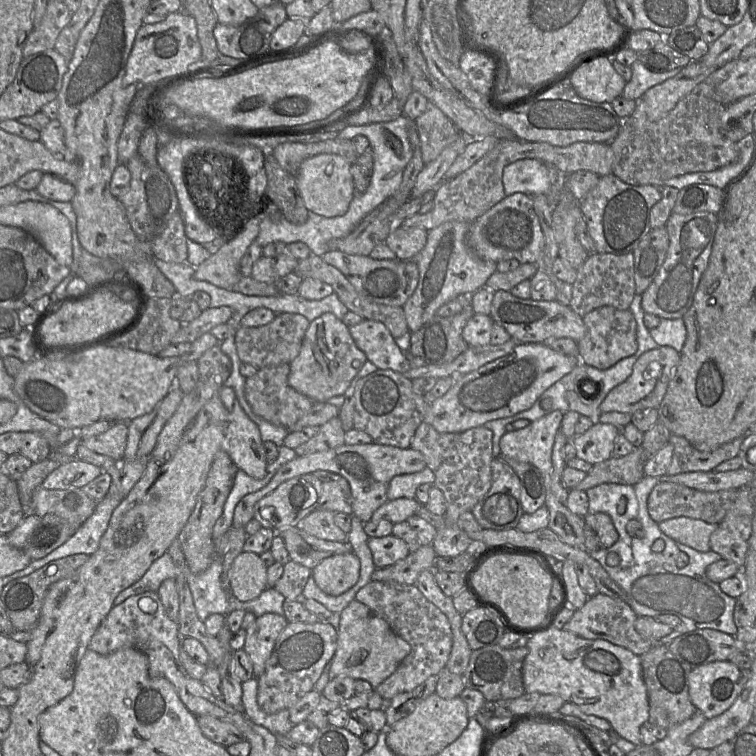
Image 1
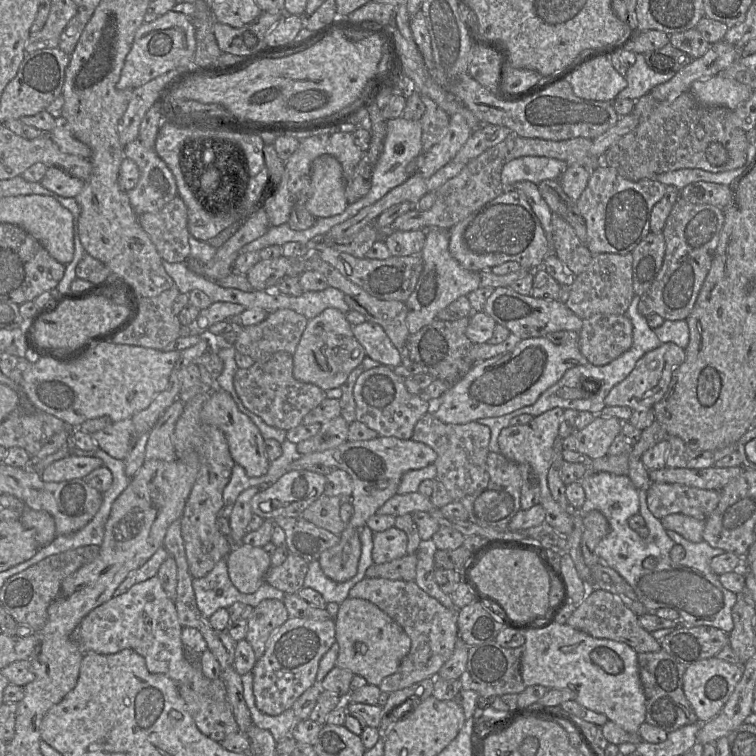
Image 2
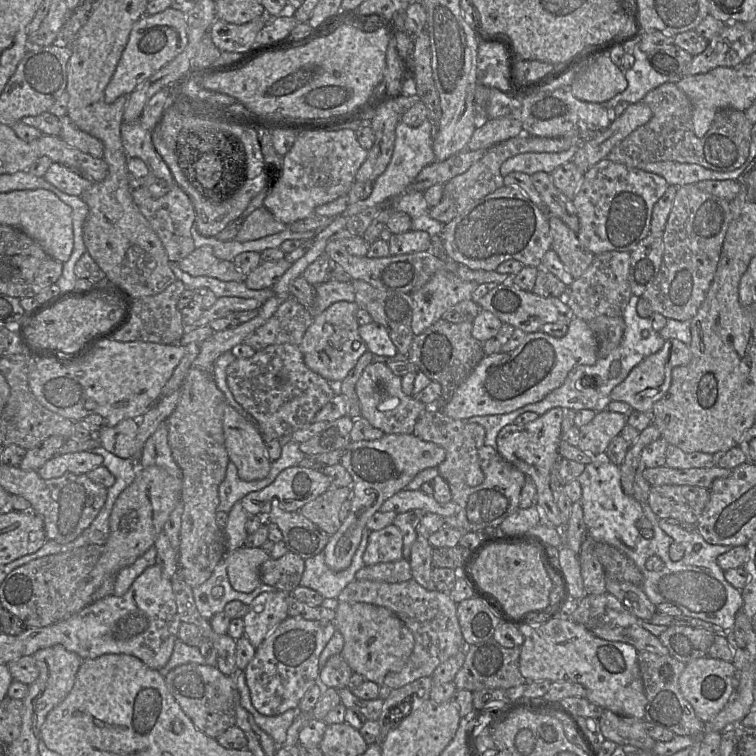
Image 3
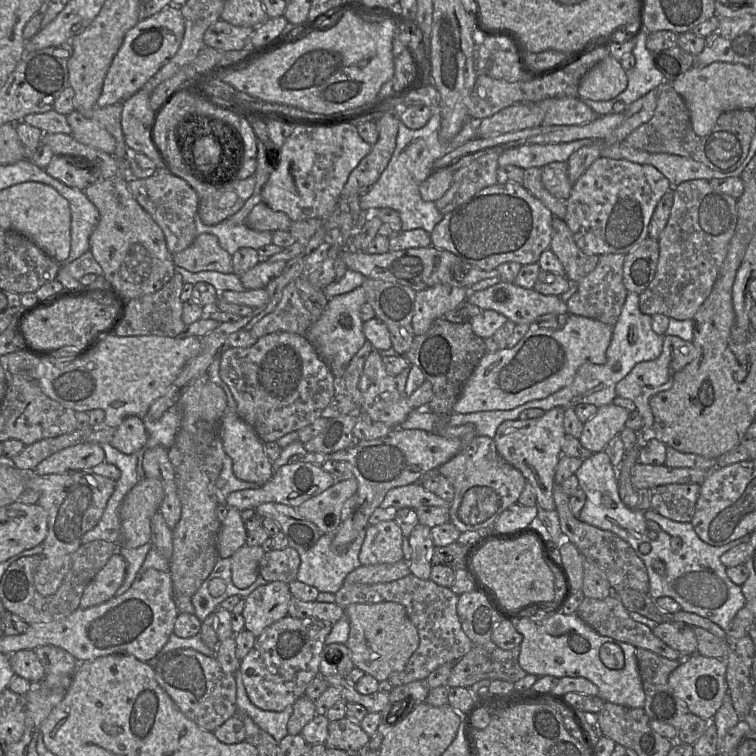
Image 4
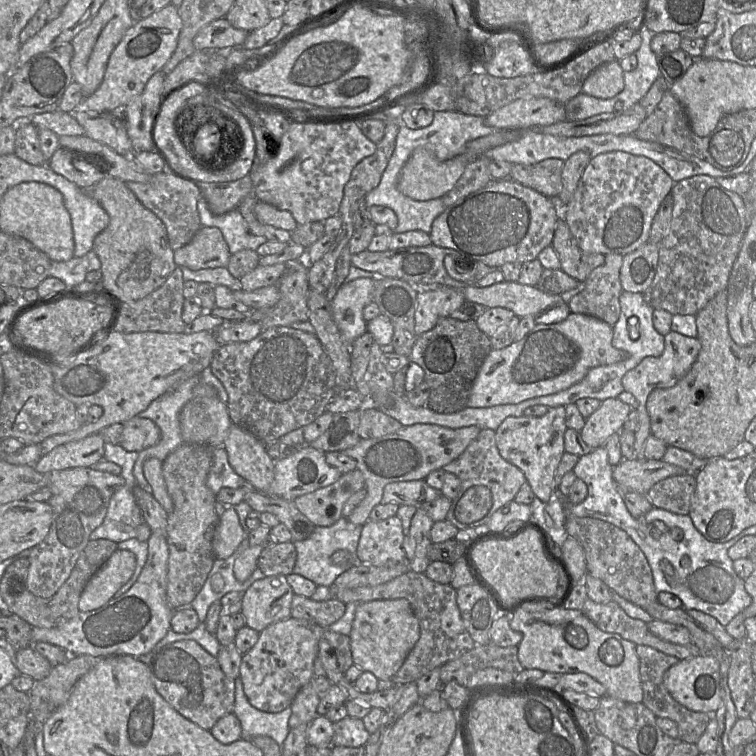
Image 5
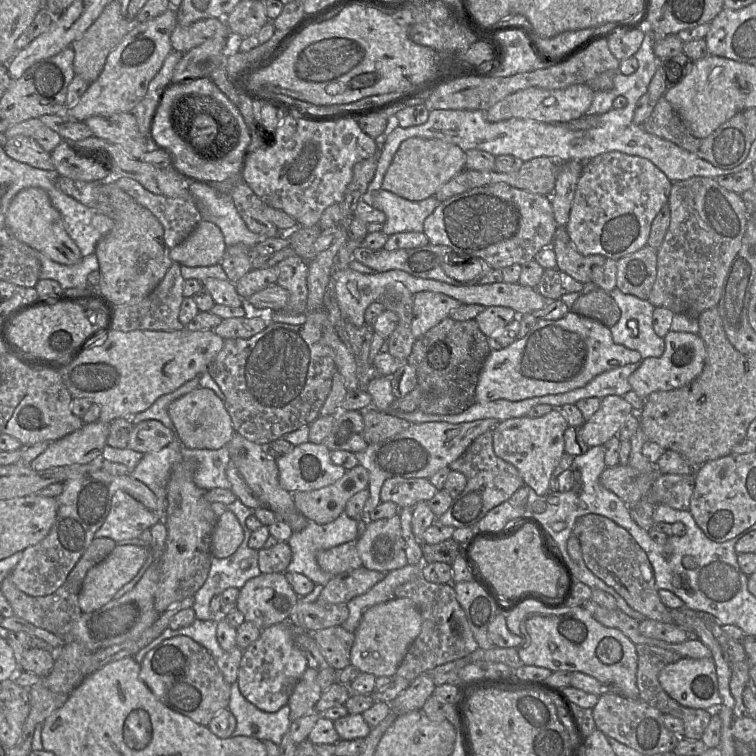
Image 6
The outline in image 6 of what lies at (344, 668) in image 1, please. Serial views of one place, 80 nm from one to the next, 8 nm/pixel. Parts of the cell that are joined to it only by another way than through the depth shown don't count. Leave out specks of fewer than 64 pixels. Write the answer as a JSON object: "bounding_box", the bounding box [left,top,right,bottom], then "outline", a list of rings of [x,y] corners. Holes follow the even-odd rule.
{"bounding_box":[350,598,421,677],"outline":[[[394,598],[368,608],[354,632],[350,663],[363,673],[394,677],[410,645],[420,634],[421,615],[409,598]]]}

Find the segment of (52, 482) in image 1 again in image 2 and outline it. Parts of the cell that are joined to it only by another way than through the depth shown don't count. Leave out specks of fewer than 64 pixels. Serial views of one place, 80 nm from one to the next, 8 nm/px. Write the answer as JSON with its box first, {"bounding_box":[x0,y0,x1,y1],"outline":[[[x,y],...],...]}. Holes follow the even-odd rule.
{"bounding_box":[40,455,102,482],"outline":[[[69,455],[47,466],[40,474],[40,478],[45,482],[83,479],[102,465],[101,459],[94,456]]]}

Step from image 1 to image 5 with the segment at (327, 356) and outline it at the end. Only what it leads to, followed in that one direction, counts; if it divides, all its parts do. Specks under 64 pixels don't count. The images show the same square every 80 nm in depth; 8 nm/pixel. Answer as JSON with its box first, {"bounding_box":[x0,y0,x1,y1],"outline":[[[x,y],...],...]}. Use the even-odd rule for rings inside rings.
{"bounding_box":[330,277,374,345],"outline":[[[365,277],[344,282],[330,302],[334,322],[348,345],[367,332],[363,310],[372,302],[374,284],[374,278]]]}

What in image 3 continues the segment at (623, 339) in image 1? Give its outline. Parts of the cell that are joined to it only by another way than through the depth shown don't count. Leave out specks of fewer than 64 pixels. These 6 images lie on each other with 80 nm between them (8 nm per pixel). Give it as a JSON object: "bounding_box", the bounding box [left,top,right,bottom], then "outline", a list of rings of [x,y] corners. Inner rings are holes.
{"bounding_box":[588,316,625,358],"outline":[[[599,316],[588,325],[598,342],[598,358],[606,357],[620,345],[625,331],[622,317]]]}

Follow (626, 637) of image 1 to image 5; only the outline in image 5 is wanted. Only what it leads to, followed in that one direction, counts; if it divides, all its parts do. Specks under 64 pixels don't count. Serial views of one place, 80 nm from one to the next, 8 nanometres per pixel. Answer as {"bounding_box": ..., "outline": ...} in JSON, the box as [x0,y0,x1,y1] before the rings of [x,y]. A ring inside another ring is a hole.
{"bounding_box":[581,598,701,660],"outline":[[[587,598],[581,611],[600,630],[616,633],[635,645],[650,646],[660,652],[675,656],[679,660],[701,654],[700,649],[694,643],[679,645],[655,636],[649,631],[647,623],[628,616],[613,600],[602,604]]]}

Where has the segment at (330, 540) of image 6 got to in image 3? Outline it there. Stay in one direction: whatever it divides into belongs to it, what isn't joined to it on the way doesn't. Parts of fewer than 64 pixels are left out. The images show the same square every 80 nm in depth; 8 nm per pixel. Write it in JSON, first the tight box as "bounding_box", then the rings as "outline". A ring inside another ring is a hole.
{"bounding_box":[300,529,370,599],"outline":[[[365,529],[350,566],[343,571],[334,571],[325,562],[324,552],[305,559],[305,568],[300,585],[313,589],[323,598],[337,599],[341,591],[356,578],[356,572],[365,566],[363,554],[368,544],[370,530]]]}

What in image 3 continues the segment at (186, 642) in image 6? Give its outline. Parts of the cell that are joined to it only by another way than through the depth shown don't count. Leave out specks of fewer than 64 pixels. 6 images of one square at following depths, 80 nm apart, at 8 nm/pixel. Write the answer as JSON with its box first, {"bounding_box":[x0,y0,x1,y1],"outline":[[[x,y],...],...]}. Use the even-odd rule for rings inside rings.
{"bounding_box":[161,664,236,739],"outline":[[[184,664],[161,672],[168,690],[198,730],[216,739],[236,725],[234,677],[224,675],[216,666],[207,664]]]}

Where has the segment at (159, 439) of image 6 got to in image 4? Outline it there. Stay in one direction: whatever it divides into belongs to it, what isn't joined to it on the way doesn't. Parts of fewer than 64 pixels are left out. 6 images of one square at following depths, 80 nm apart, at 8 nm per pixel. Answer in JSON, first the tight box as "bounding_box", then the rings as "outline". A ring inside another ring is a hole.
{"bounding_box":[111,416,148,455],"outline":[[[140,416],[126,417],[116,428],[111,445],[130,455],[137,453],[147,442],[148,434]]]}

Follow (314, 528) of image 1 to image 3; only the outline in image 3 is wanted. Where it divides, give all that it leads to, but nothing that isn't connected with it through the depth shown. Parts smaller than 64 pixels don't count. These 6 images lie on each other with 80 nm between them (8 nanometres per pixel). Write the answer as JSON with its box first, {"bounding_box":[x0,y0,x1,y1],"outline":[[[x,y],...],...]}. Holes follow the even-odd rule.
{"bounding_box":[299,487,351,536],"outline":[[[351,487],[328,489],[302,506],[299,512],[331,536],[342,524],[339,511],[342,503],[350,496]]]}

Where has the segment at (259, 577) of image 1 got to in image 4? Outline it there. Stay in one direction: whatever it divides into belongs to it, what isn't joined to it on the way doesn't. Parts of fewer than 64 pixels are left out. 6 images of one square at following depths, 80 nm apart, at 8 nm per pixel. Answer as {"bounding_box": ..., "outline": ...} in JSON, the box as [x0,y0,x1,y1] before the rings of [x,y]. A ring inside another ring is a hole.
{"bounding_box":[231,546,265,589],"outline":[[[242,546],[231,556],[231,578],[239,589],[248,588],[259,576],[259,563],[265,551],[261,546]]]}

